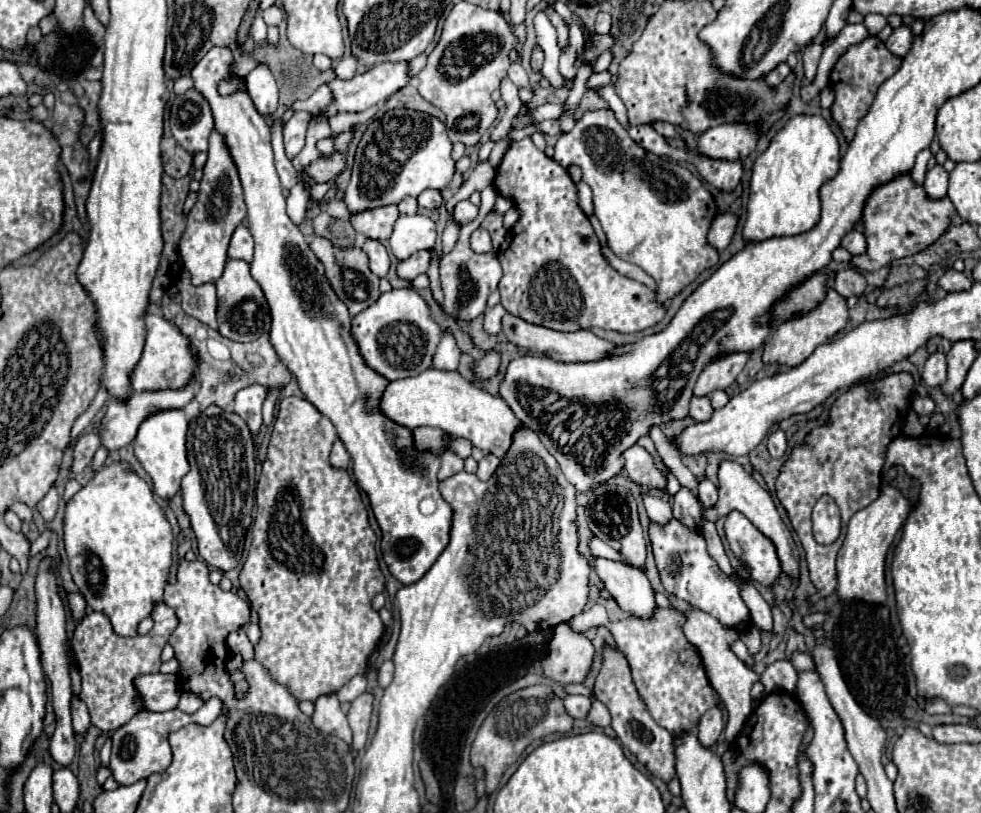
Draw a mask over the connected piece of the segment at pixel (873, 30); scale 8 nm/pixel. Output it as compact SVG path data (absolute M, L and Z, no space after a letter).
M867 15L865 17L865 23L863 23L871 35L877 35L885 25L887 25L887 19L881 17L881 15Z

